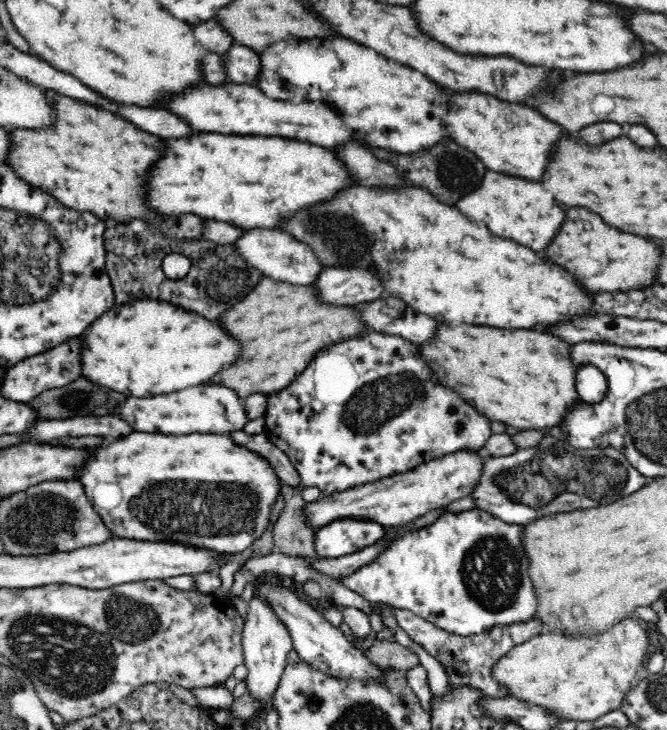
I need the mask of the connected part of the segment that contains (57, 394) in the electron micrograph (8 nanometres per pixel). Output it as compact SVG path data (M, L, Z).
M78 378L64 388L38 394L28 404L38 410L38 418L42 420L68 420L80 416L94 416L94 412L108 402L108 388L102 388L100 384L94 384L86 378Z

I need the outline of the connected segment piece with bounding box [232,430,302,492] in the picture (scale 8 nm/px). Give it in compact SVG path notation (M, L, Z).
M240 430L240 432L234 432L232 434L232 440L236 444L252 450L252 452L258 452L262 458L266 458L272 464L272 468L276 470L276 474L280 476L282 484L286 484L288 488L292 488L294 492L298 492L298 488L302 486L302 482L300 482L302 478L300 478L298 470L294 470L290 458L280 448L276 448L266 438L266 434L248 434L248 432L242 432Z

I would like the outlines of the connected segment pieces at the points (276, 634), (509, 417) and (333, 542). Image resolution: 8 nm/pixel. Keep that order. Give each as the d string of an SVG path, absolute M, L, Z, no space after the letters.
M256 592L256 596L248 604L248 616L242 632L242 648L244 648L244 664L248 666L248 684L250 692L256 696L256 700L270 702L270 694L278 690L278 684L282 680L288 654L294 650L292 636L284 622L278 618L274 606L268 600L262 600Z
M440 326L440 338L432 346L420 348L422 356L430 360L430 368L438 382L456 390L460 398L470 402L480 414L492 422L504 422L508 426L522 430L548 430L564 424L566 414L570 414L584 400L576 388L578 362L572 360L574 346L554 334L542 334L532 330L496 330L488 326Z
M340 518L316 532L316 552L326 558L344 558L348 554L356 554L378 540L382 540L388 530L374 520L360 520L360 518Z

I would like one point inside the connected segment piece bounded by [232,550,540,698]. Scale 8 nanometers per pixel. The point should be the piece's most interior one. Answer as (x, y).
(468, 661)

